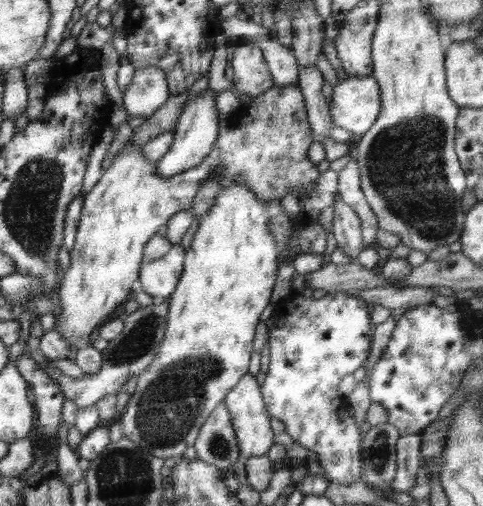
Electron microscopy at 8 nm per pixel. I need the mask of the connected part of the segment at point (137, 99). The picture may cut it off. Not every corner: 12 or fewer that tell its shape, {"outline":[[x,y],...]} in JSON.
{"outline":[[135,69],[123,100],[128,118],[153,115],[170,97],[165,72]]}

